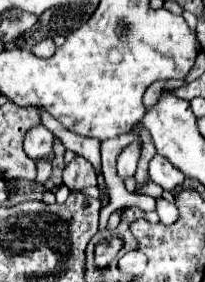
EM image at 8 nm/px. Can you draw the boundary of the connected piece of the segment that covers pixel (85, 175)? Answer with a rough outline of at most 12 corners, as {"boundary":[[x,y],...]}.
{"boundary":[[80,155],[64,167],[64,185],[82,191],[96,185],[96,173]]}

